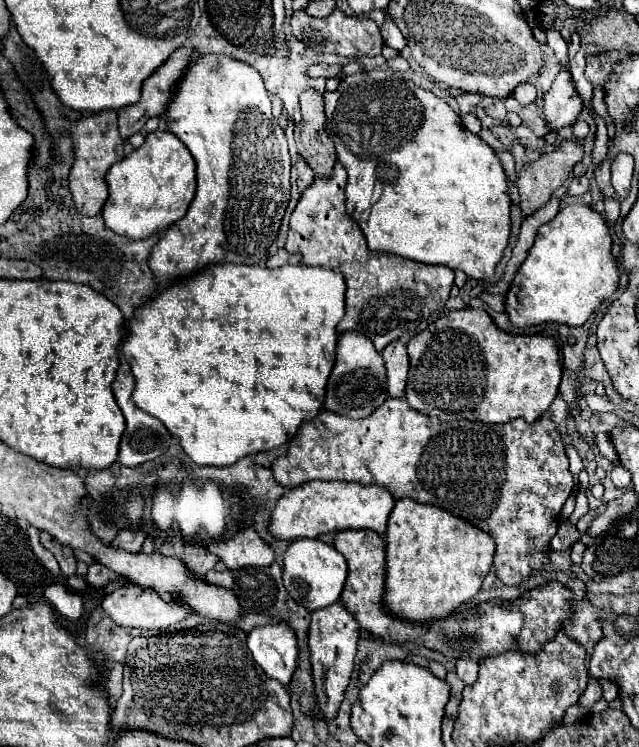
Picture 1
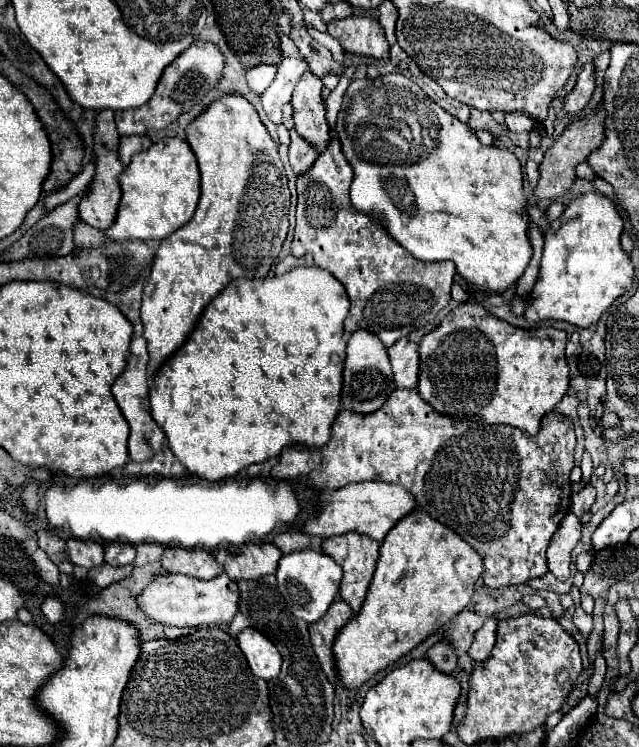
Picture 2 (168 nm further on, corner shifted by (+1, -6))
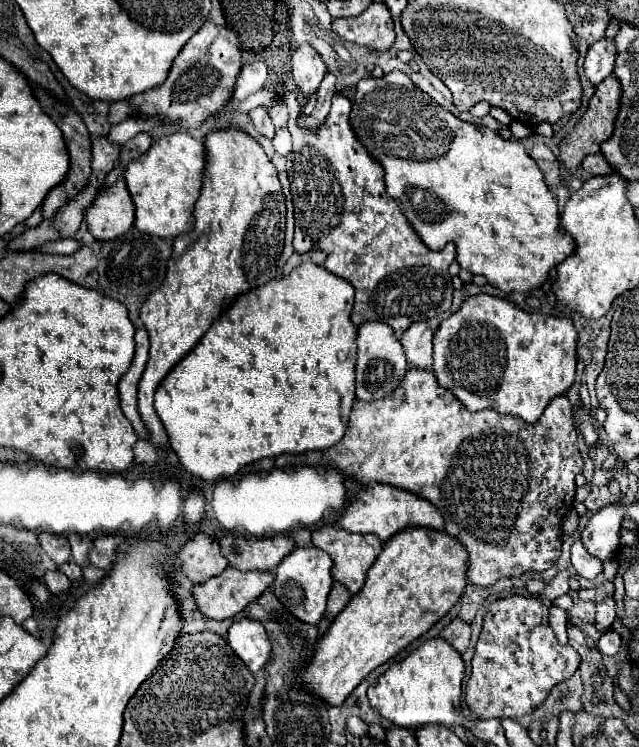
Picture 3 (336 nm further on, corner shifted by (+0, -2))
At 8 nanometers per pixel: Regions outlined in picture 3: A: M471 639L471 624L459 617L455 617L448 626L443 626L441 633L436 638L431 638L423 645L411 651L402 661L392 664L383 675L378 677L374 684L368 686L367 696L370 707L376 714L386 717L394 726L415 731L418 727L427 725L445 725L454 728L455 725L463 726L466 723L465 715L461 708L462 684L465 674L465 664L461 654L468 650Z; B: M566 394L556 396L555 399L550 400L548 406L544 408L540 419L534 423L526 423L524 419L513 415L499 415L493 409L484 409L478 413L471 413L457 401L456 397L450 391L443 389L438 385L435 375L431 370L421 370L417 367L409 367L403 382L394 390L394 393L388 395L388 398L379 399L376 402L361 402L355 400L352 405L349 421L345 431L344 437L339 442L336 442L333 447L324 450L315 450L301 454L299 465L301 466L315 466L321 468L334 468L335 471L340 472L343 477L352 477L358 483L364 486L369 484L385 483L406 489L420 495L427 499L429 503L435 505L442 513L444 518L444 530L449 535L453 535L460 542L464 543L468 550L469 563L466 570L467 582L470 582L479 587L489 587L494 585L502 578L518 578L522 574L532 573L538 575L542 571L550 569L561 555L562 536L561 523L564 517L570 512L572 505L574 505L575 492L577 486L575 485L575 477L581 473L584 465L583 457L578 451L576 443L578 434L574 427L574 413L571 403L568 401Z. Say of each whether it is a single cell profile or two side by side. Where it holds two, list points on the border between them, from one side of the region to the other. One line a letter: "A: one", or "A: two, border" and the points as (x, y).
A: two, border (438, 636), (446, 640), (460, 654)
B: one

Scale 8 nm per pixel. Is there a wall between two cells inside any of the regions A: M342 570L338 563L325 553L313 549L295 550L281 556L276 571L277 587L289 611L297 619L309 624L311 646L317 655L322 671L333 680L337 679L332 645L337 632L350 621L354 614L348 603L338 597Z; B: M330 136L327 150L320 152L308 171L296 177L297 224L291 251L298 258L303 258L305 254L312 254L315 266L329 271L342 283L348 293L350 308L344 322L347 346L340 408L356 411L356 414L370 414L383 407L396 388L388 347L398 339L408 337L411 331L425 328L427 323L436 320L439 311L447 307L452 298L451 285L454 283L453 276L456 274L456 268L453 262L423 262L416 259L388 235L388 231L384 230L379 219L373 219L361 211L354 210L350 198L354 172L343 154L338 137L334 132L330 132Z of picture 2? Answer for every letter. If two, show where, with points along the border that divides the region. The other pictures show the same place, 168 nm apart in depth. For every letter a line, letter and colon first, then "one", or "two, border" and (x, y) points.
A: two, border (337, 596), (330, 603), (324, 615), (309, 624)
B: two, border (347, 337), (358, 329), (370, 330), (387, 348)

